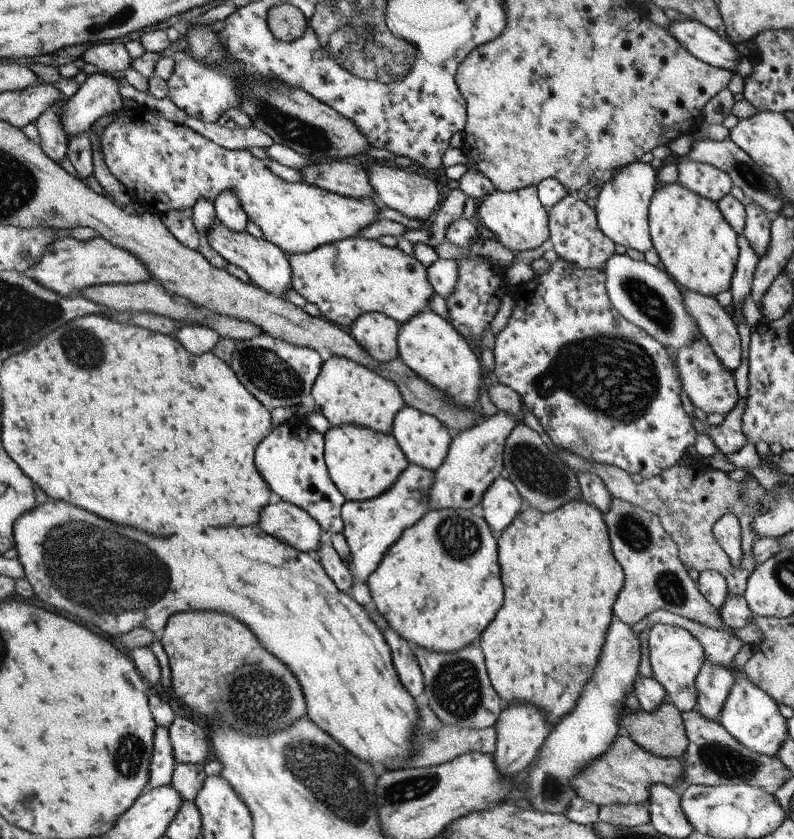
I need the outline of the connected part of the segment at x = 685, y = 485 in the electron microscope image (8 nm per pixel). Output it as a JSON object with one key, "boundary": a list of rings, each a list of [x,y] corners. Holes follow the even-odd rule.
{"boundary":[[[557,447],[556,455],[575,473],[587,471],[598,476],[611,497],[630,502],[647,512],[656,514],[665,532],[677,545],[677,556],[684,567],[694,568],[698,573],[704,570],[714,570],[723,576],[729,592],[734,595],[743,594],[747,577],[757,566],[752,557],[752,544],[757,538],[750,524],[763,511],[758,505],[745,505],[740,500],[740,494],[744,489],[742,482],[733,482],[727,478],[726,473],[715,470],[697,474],[690,469],[688,462],[682,461],[662,470],[657,476],[643,479],[639,484],[635,484],[629,477],[629,473],[619,467],[599,464],[559,447]],[[727,513],[735,516],[741,528],[742,555],[740,563],[736,565],[731,564],[731,560],[717,544],[712,533],[713,524]]]}

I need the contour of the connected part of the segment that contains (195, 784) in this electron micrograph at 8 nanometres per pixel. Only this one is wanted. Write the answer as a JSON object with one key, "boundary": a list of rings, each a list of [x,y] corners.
{"boundary":[[[174,763],[170,785],[183,801],[193,802],[205,780],[203,763]]]}

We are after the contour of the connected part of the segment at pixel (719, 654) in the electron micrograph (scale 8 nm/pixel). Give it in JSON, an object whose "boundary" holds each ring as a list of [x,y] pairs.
{"boundary":[[[663,609],[650,612],[643,622],[632,624],[631,632],[638,635],[641,630],[647,630],[653,623],[675,625],[688,630],[701,644],[704,658],[726,669],[733,667],[733,656],[744,644],[738,636],[731,633],[732,628],[727,625],[719,629],[710,629]]]}

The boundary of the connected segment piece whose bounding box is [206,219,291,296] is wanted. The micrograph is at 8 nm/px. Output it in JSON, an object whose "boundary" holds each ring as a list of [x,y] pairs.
{"boundary":[[[216,219],[209,225],[206,239],[207,244],[213,251],[218,252],[223,260],[244,270],[251,284],[255,284],[260,289],[277,296],[282,296],[283,292],[291,289],[291,269],[289,263],[285,259],[284,252],[272,242],[263,238],[258,239],[245,229],[239,232],[232,231],[230,228],[224,227]]]}

